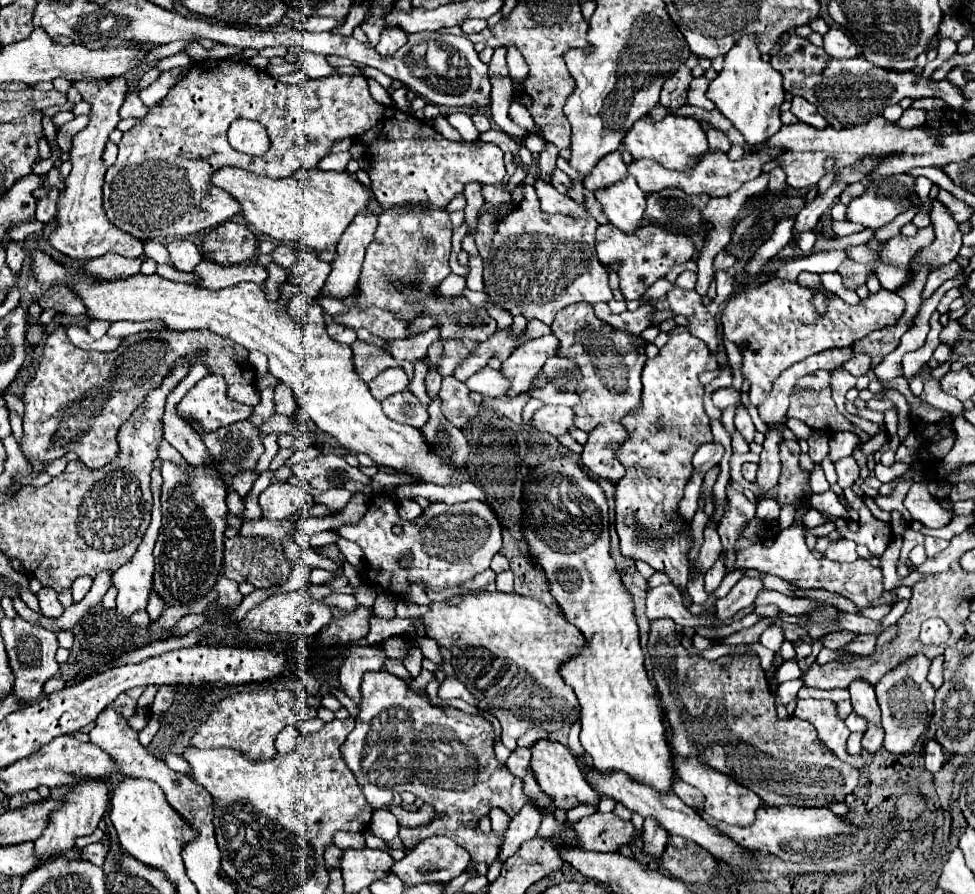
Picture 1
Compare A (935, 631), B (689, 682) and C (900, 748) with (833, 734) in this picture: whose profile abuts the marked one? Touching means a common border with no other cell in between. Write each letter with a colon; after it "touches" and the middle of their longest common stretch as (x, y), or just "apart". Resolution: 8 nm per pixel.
A: apart
B: touches (825, 743)
C: apart

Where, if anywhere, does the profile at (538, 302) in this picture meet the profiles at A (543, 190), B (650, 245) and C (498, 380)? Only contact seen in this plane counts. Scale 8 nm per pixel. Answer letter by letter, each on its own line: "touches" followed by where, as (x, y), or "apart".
A: touches (555, 214)
B: touches (595, 249)
C: apart

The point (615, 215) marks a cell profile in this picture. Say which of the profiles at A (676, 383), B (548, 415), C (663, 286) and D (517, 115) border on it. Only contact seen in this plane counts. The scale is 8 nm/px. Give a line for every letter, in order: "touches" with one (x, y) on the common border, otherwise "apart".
A: apart
B: apart
C: apart
D: apart

